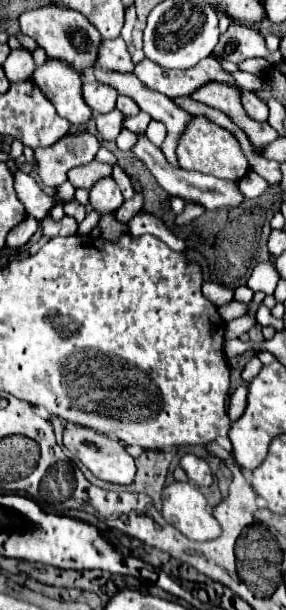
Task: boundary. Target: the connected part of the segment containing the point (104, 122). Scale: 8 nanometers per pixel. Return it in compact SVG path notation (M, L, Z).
M112 110L108 114L96 116L96 126L98 126L100 136L104 140L116 140L118 132L122 130L122 120L124 120L124 116L118 110Z

